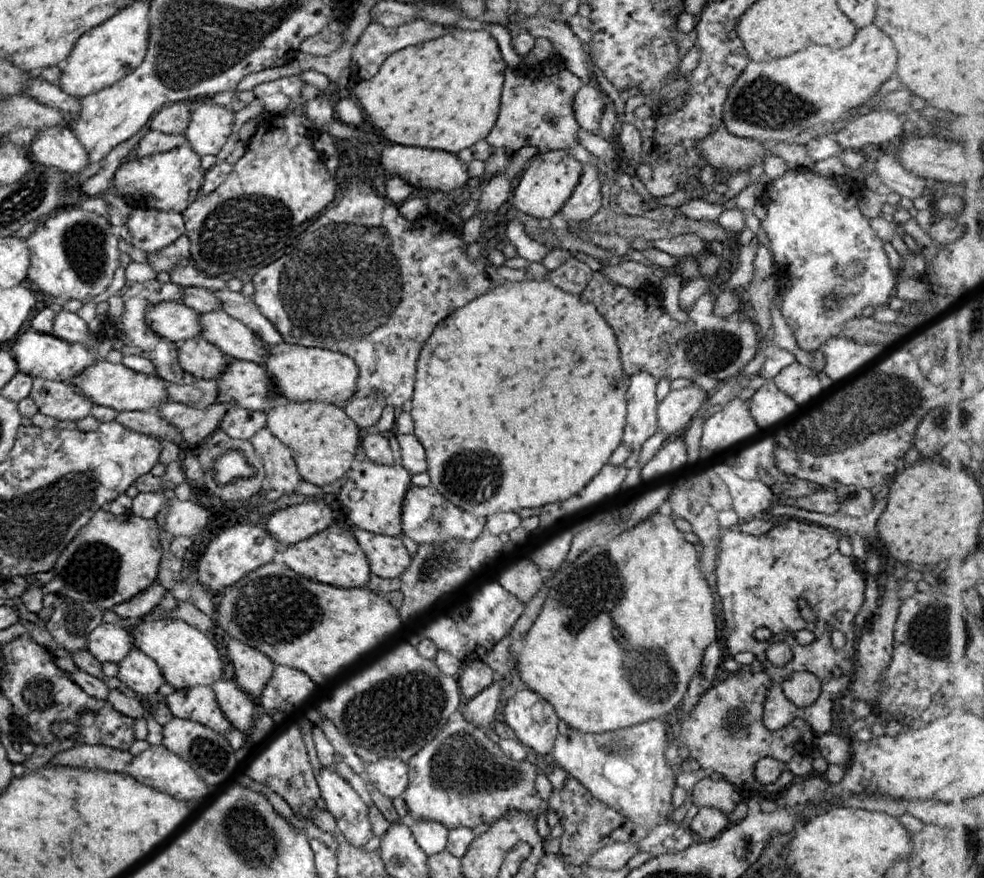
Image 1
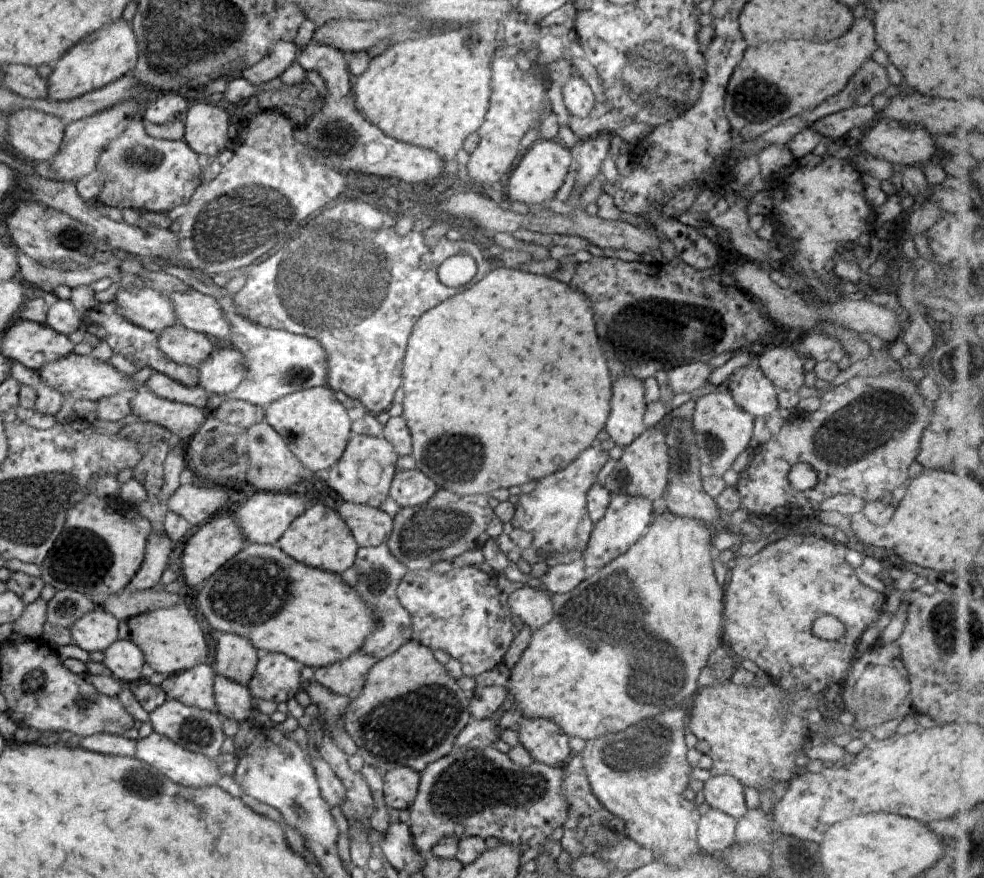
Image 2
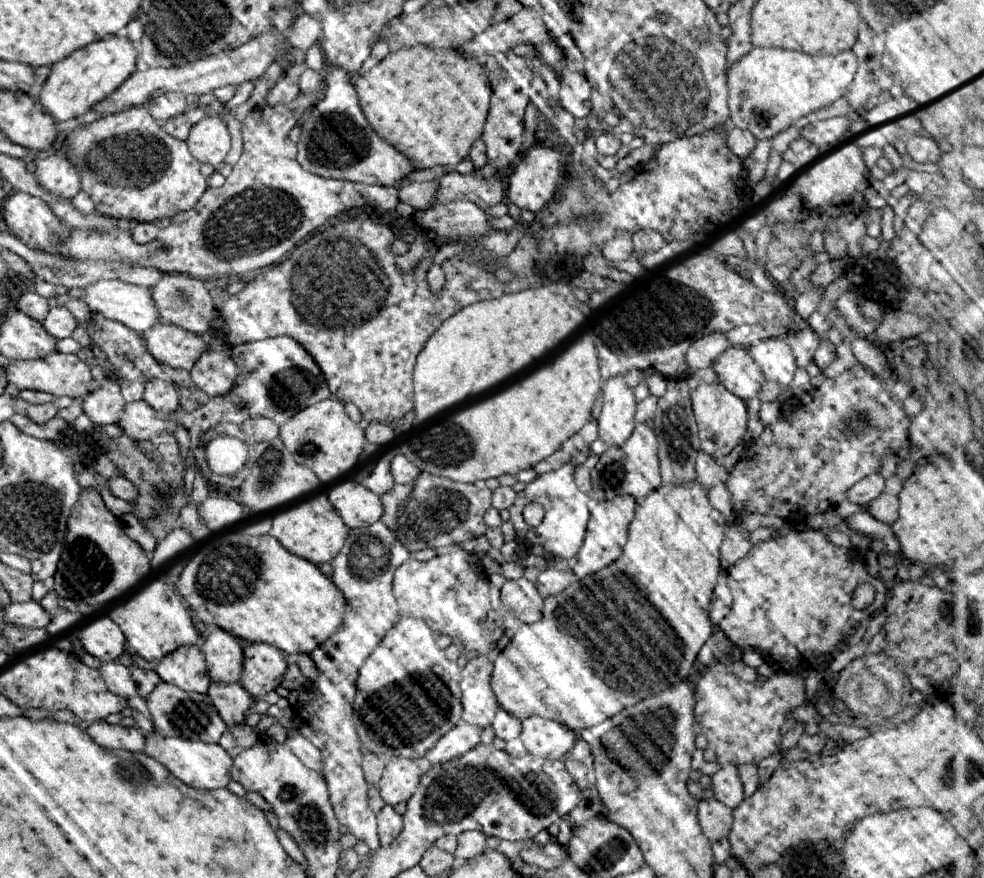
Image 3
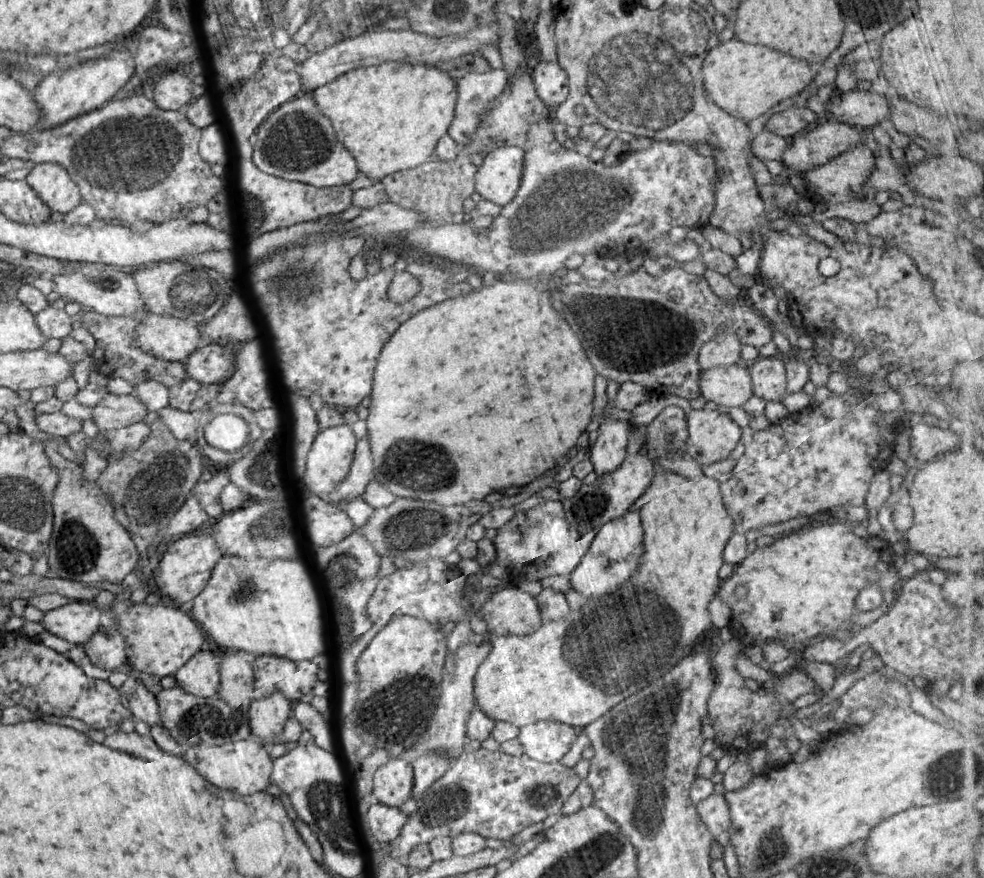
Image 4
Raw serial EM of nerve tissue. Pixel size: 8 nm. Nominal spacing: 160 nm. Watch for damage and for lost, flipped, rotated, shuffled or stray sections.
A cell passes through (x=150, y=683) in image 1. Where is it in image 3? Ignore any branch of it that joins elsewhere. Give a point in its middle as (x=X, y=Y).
(x=103, y=638)

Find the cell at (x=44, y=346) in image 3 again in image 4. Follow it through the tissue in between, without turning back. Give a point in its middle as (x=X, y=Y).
(x=11, y=327)

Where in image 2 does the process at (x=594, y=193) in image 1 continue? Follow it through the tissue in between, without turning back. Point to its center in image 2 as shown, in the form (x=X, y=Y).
(x=595, y=150)

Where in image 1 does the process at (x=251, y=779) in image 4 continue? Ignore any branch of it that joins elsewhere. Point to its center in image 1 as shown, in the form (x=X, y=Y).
(x=160, y=767)

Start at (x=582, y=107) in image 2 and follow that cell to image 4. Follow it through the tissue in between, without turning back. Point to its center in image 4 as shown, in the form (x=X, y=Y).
(x=552, y=85)

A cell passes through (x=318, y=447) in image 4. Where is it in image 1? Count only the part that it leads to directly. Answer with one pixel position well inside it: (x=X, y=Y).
(x=372, y=500)

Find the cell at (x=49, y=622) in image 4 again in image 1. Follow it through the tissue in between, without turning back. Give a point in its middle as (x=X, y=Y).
(x=109, y=643)

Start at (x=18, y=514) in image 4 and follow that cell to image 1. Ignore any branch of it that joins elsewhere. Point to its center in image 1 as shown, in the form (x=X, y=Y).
(x=30, y=508)

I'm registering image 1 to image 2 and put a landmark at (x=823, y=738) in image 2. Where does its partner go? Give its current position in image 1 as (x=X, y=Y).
(x=818, y=730)

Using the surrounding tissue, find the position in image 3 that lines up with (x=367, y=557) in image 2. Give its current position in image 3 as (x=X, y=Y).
(x=358, y=543)

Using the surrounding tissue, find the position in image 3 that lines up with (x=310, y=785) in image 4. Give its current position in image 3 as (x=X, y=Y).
(x=279, y=785)

